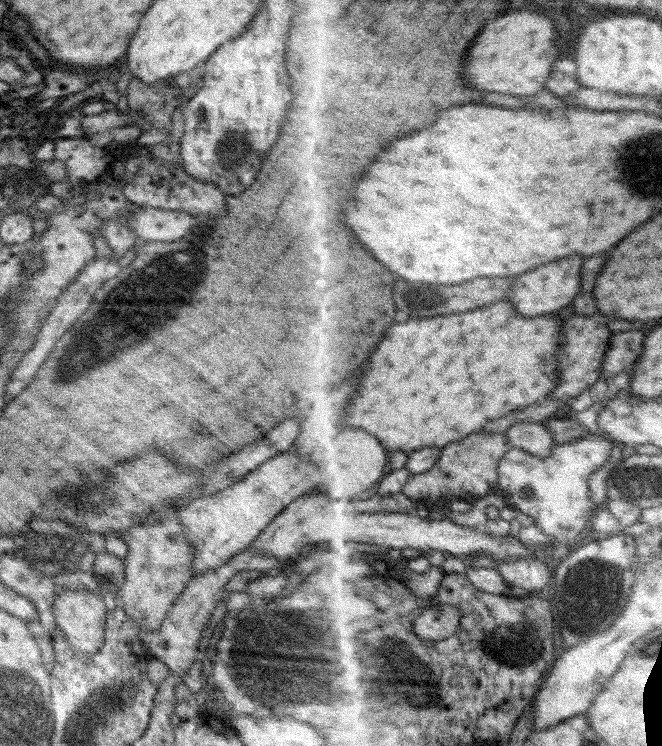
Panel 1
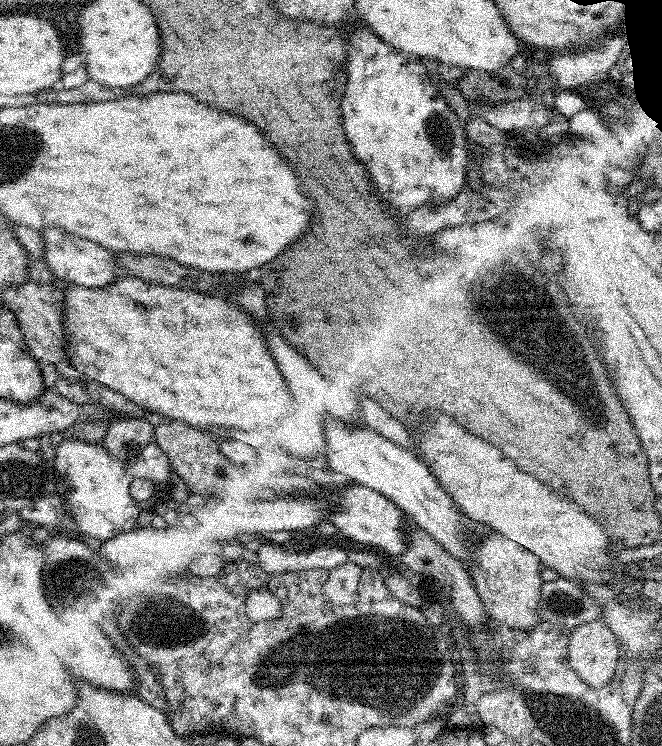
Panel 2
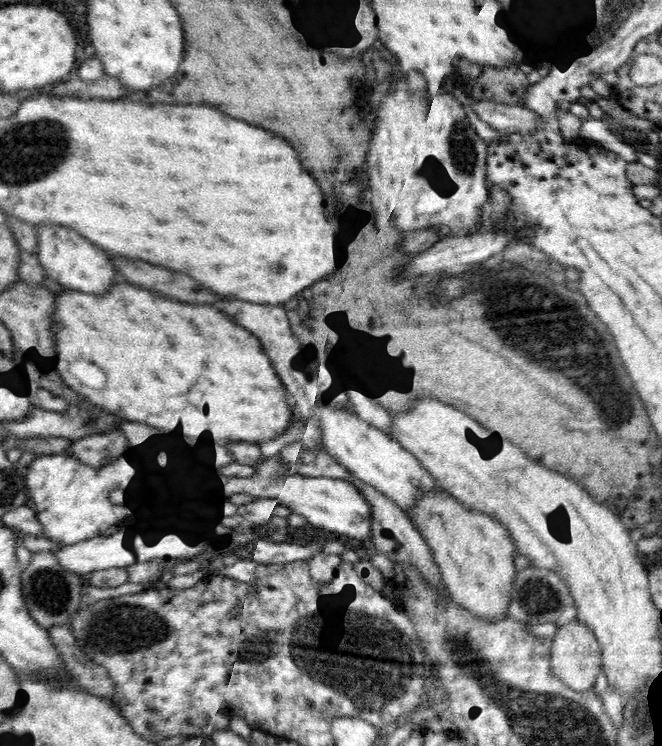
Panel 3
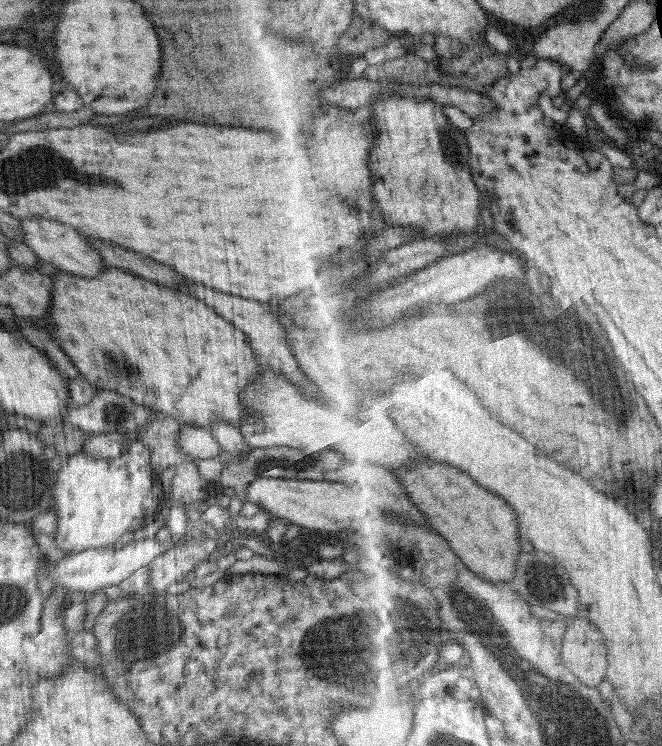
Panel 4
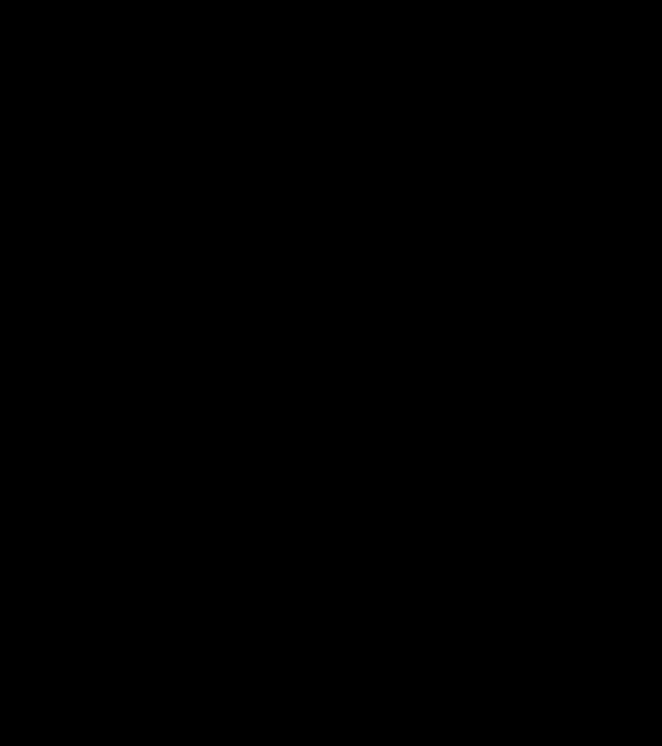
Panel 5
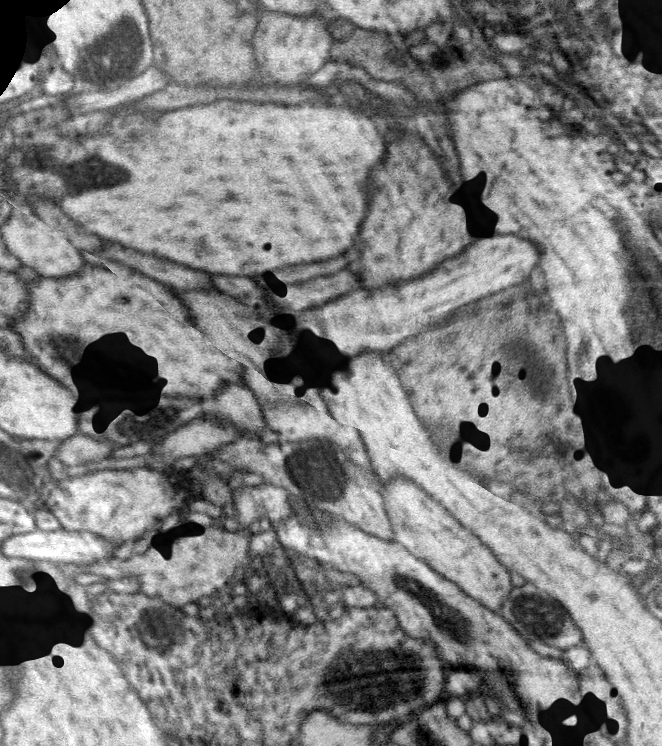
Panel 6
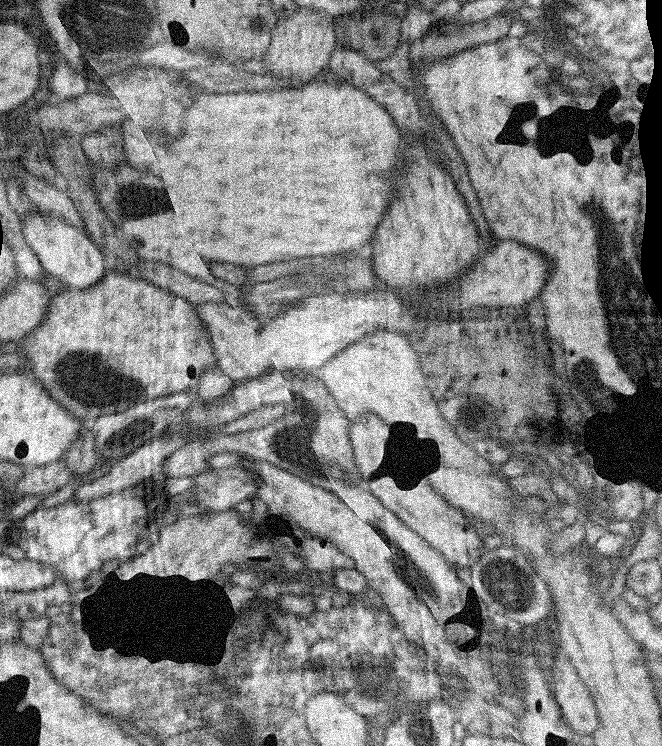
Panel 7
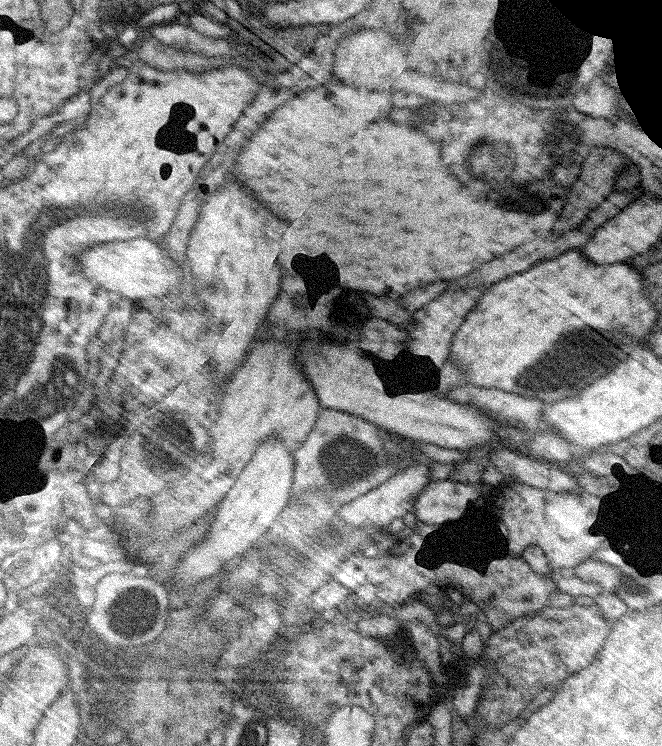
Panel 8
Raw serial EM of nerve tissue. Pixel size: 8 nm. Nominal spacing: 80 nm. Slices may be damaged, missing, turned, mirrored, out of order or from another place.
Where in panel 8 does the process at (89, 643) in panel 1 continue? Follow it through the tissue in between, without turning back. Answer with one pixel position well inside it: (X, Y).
(54, 736)

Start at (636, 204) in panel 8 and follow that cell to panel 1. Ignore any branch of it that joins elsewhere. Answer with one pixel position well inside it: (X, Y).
(541, 293)

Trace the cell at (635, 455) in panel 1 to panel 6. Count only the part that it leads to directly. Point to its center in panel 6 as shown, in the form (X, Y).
(6, 469)

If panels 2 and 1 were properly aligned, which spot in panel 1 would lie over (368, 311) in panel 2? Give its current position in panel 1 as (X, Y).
(289, 298)

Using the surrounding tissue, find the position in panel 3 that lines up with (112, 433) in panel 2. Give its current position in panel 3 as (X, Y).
(91, 441)

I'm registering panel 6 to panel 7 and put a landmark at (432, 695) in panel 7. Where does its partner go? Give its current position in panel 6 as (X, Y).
(432, 692)

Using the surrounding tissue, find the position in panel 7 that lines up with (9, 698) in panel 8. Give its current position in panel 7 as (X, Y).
(627, 684)

